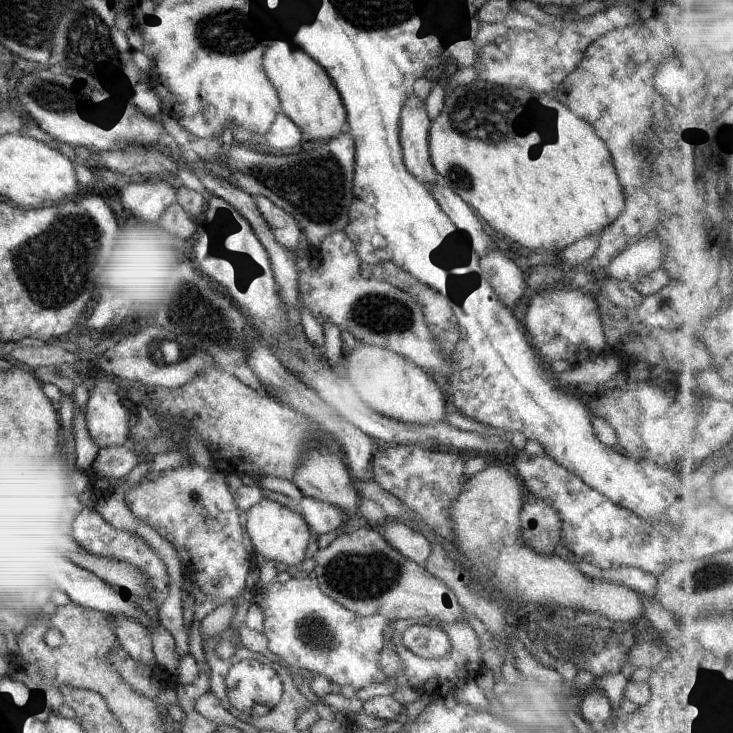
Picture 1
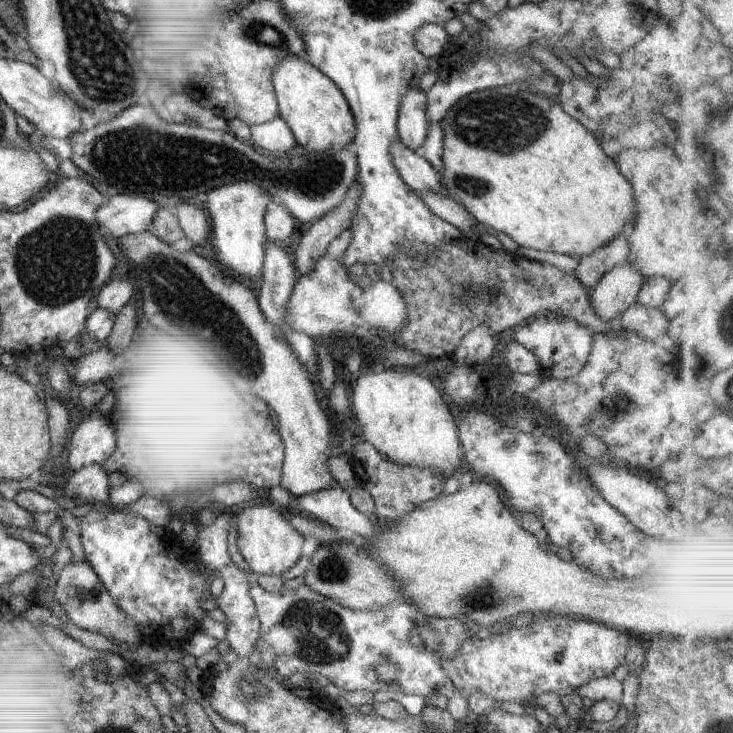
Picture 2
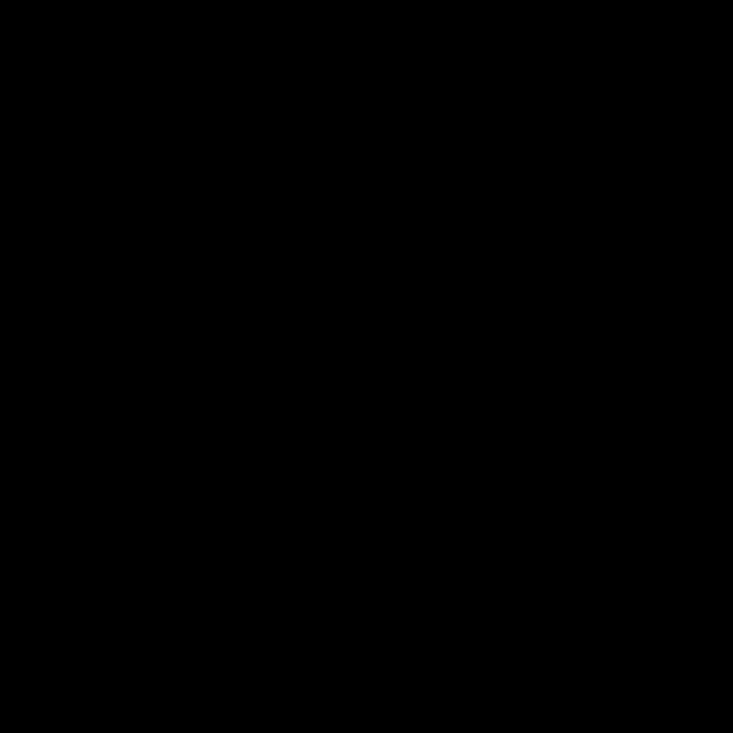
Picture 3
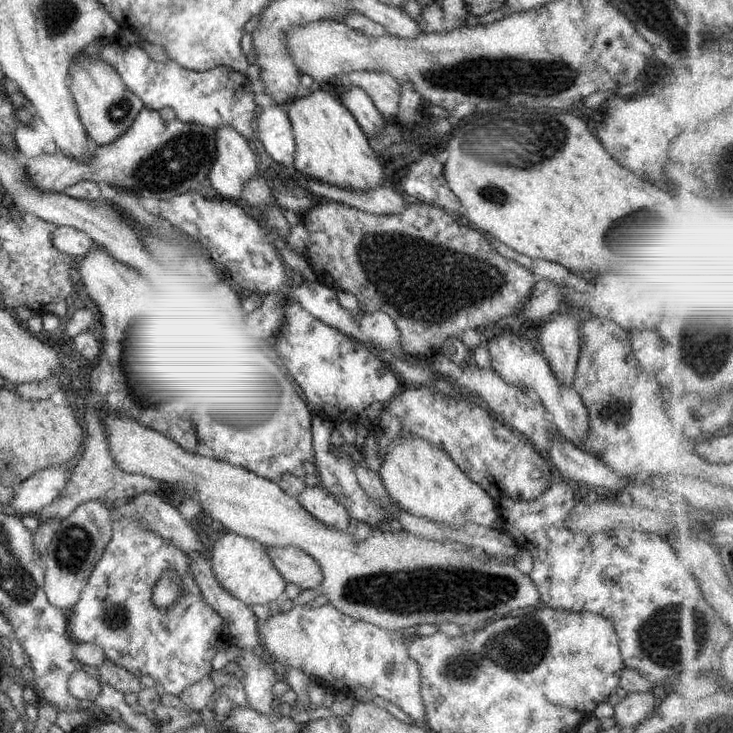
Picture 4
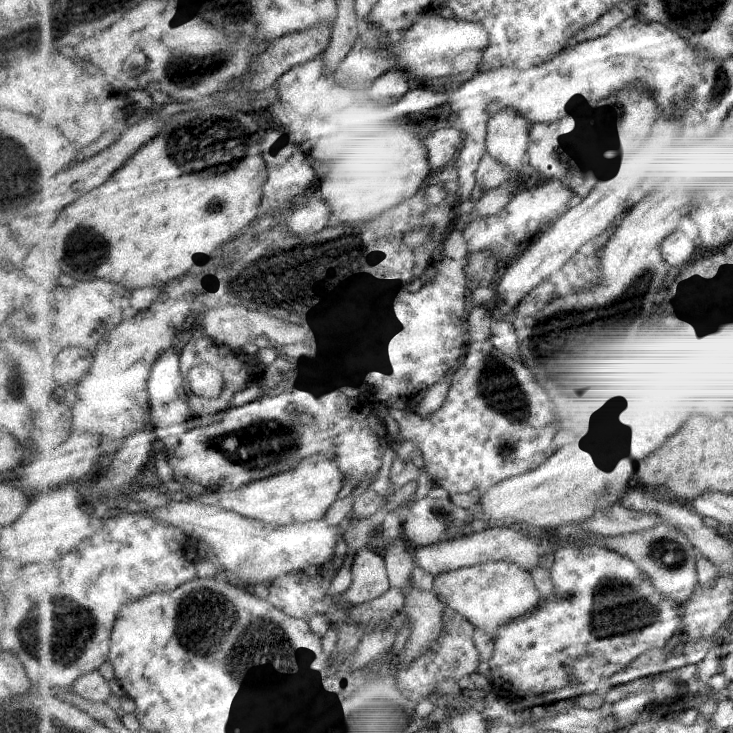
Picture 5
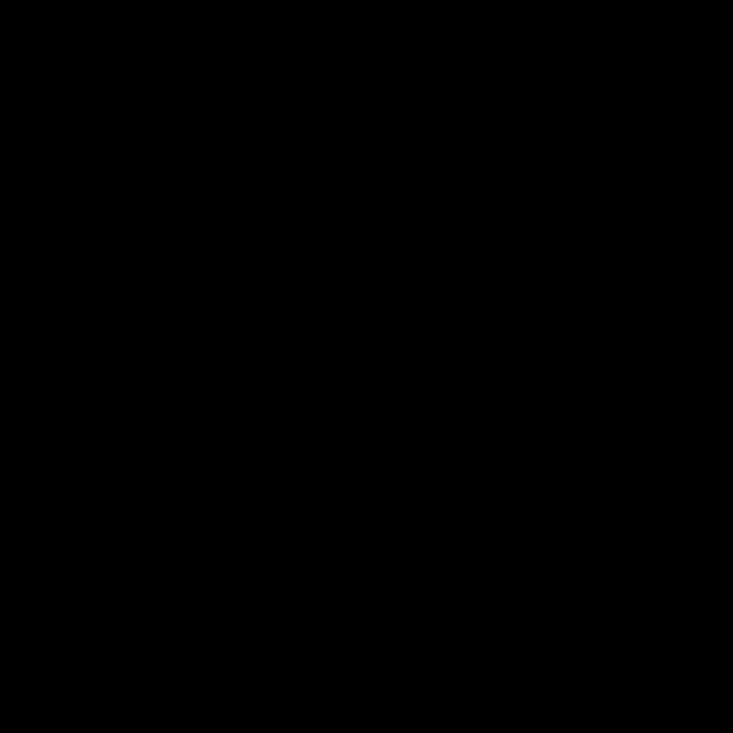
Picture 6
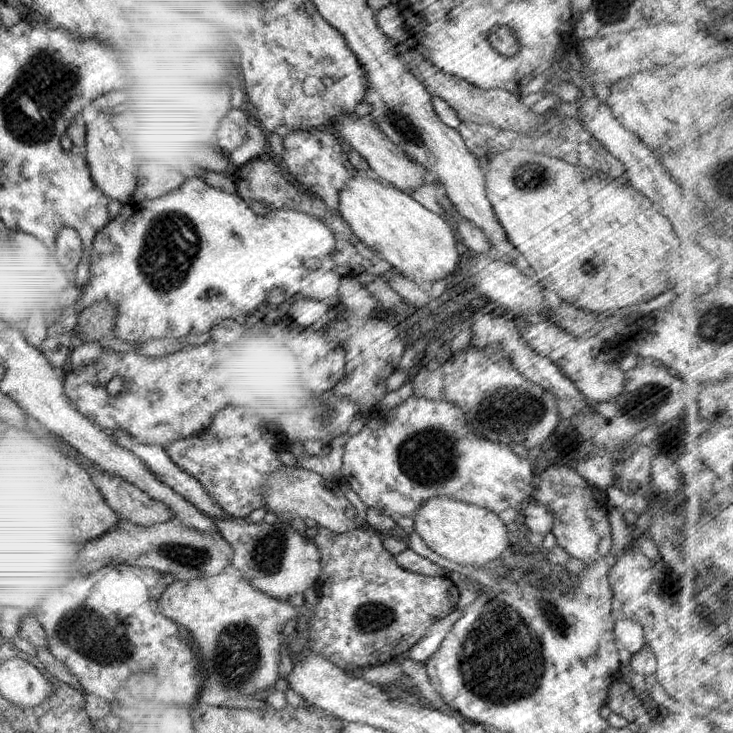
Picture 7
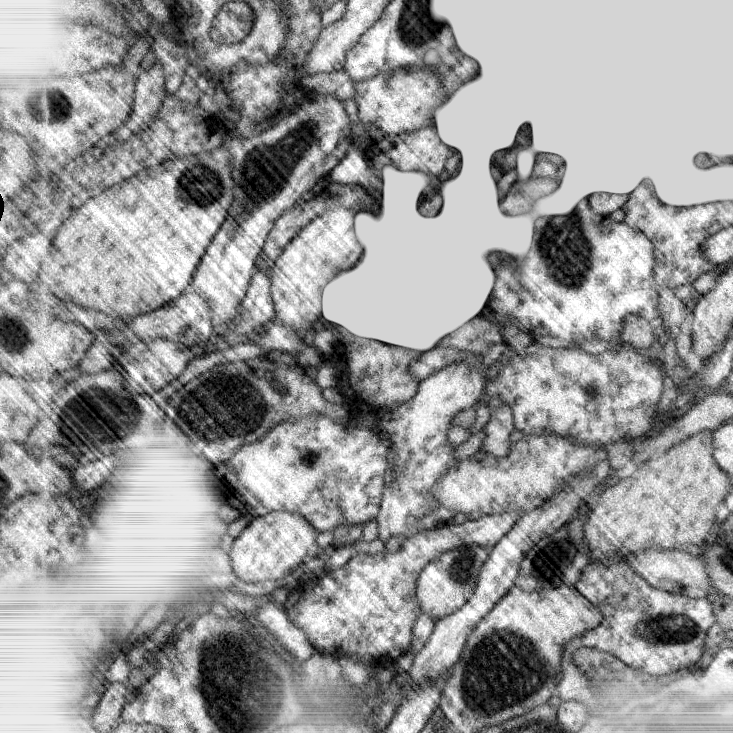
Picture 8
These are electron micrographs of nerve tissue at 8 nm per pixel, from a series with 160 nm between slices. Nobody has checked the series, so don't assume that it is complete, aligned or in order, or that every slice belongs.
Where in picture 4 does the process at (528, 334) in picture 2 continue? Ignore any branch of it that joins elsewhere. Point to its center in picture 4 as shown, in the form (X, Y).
(514, 361)

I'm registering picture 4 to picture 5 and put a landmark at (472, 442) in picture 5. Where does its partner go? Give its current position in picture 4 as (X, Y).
(266, 440)

